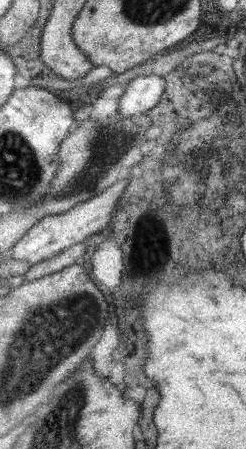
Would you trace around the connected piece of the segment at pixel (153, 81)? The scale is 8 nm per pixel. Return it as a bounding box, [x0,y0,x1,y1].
[117,75,166,120]

